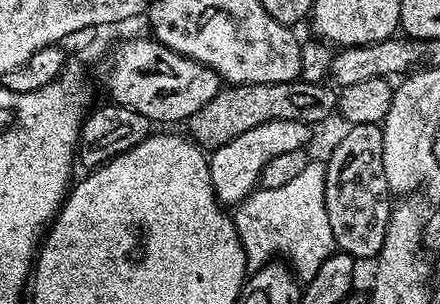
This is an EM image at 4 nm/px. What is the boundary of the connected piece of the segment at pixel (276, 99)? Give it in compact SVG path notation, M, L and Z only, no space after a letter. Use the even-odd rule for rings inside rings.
M300 78L289 84L234 84L222 87L220 92L187 121L188 135L206 150L212 150L239 138L243 130L252 130L254 126L263 126L263 122L272 120L294 120L310 126L318 126L329 115L337 112L338 93L332 87L325 88L324 83L308 84Z

